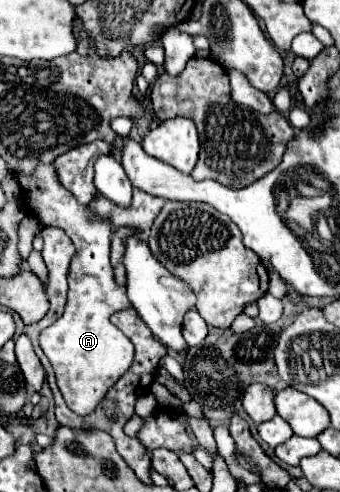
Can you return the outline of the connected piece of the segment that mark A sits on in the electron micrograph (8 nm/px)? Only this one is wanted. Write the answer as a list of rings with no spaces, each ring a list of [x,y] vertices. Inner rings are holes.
[[[38,164],[32,174],[32,182],[38,188],[36,218],[44,226],[62,228],[76,246],[76,262],[68,272],[68,304],[62,318],[40,334],[40,346],[50,358],[58,388],[66,404],[78,416],[88,416],[100,404],[102,396],[126,374],[134,358],[132,342],[112,326],[110,316],[116,310],[132,308],[126,296],[126,286],[118,286],[110,266],[112,224],[110,220],[98,220],[90,206],[82,206],[74,196],[58,184],[58,176],[52,164]]]

